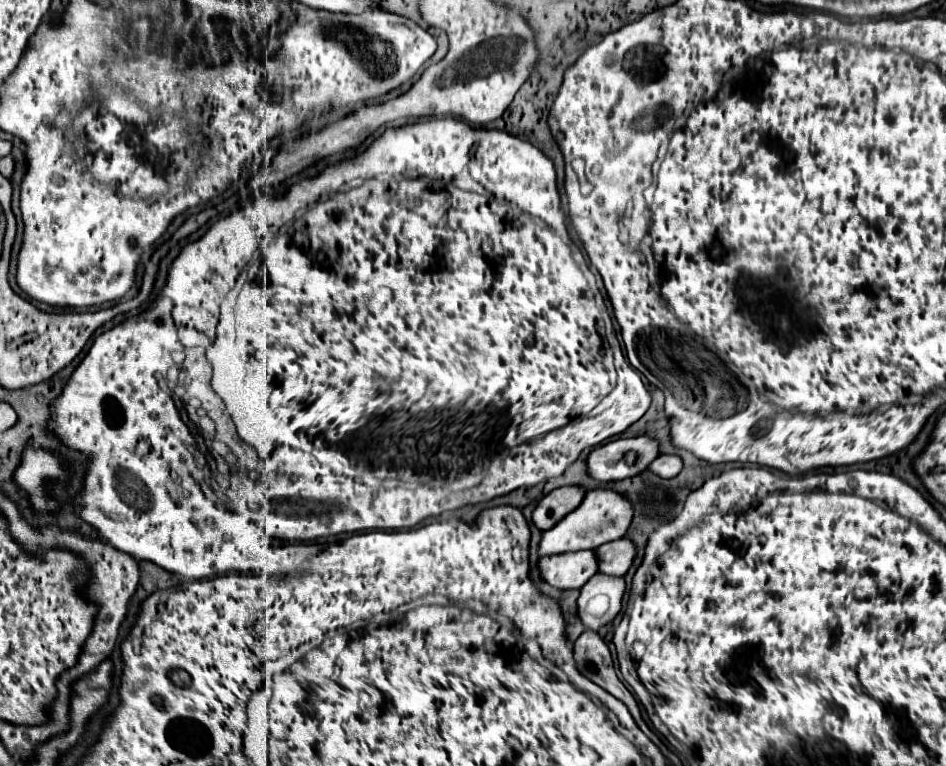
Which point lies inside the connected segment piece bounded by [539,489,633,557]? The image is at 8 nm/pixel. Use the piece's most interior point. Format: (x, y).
(604, 515)

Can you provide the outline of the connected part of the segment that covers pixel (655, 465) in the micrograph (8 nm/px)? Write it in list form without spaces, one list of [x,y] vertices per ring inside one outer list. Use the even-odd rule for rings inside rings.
[[[659,455],[651,465],[649,469],[653,473],[657,473],[659,477],[663,479],[673,479],[675,475],[679,475],[679,471],[683,469],[683,461],[679,455]]]

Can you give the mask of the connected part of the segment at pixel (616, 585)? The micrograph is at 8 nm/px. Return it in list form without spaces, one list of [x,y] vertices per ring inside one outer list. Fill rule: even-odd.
[[[597,573],[593,575],[581,589],[581,597],[577,601],[579,605],[579,617],[585,623],[587,629],[597,631],[601,625],[609,623],[615,619],[615,615],[621,611],[621,599],[625,593],[625,579],[623,577],[613,577],[613,575],[605,575],[605,573]],[[597,595],[605,595],[609,599],[609,607],[603,615],[595,617],[587,611],[587,605],[597,597]]]

